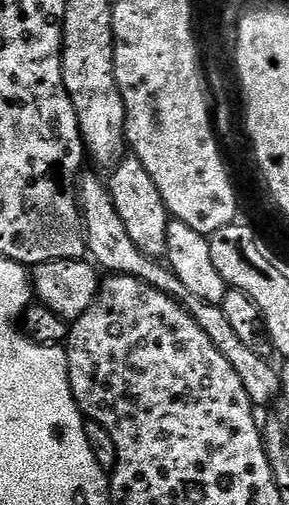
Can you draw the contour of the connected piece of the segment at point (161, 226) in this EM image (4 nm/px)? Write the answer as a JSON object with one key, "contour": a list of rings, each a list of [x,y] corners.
{"contour":[[[133,156],[124,157],[110,174],[111,179],[107,178],[105,185],[111,193],[121,224],[125,224],[125,232],[129,232],[135,247],[145,256],[162,259],[167,253],[169,215],[165,200],[161,200],[161,192],[157,192],[157,184],[153,184],[153,176],[149,176],[149,172],[145,172],[145,164]]]}

